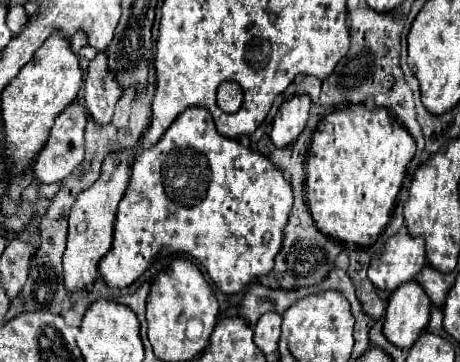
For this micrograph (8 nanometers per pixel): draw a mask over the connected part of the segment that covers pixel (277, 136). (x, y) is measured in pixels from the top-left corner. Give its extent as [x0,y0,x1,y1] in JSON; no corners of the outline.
[271,95,309,147]

